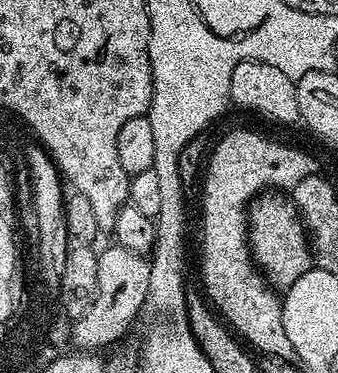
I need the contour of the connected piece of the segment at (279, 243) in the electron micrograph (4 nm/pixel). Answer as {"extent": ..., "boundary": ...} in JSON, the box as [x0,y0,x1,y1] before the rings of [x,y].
{"extent":[247,190,313,292],"boundary":[[[266,190],[258,194],[248,207],[247,245],[251,248],[251,259],[256,264],[260,274],[267,280],[267,285],[279,292],[286,292],[305,272],[313,268],[313,255],[309,245],[307,227],[303,224],[303,217],[290,197],[279,190]]]}

